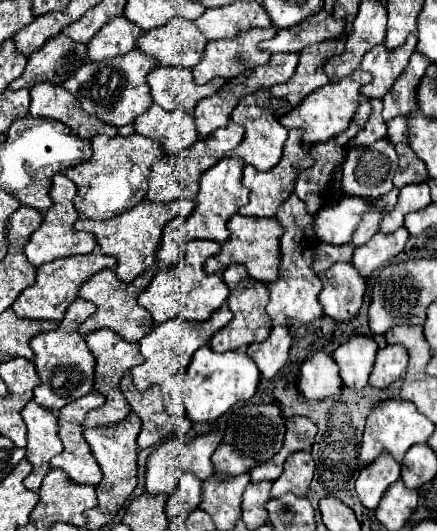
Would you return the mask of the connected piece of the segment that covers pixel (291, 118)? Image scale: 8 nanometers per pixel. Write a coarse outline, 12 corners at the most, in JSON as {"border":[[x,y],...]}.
{"border":[[355,75],[317,89],[281,116],[305,145],[345,131],[359,105]]}

